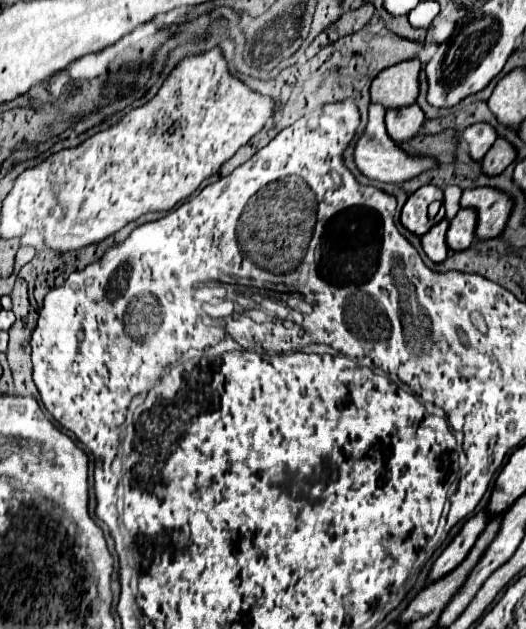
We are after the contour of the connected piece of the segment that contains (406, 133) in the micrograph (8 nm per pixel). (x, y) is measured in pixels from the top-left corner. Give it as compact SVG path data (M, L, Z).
M407 105L399 109L387 109L385 113L385 125L389 137L393 137L397 143L411 139L423 125L425 115L419 109L419 105Z

